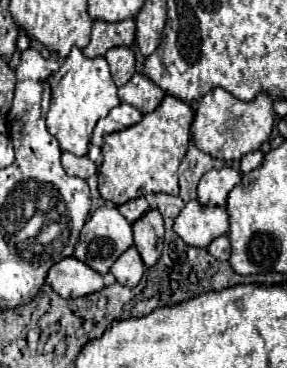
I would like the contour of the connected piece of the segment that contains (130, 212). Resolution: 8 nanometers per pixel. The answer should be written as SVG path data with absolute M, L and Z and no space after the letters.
M137 197L137 199L131 199L129 203L119 205L117 209L121 211L121 215L123 215L129 223L133 223L133 221L137 221L143 213L147 213L151 207L149 207L149 203L145 201L145 197Z

